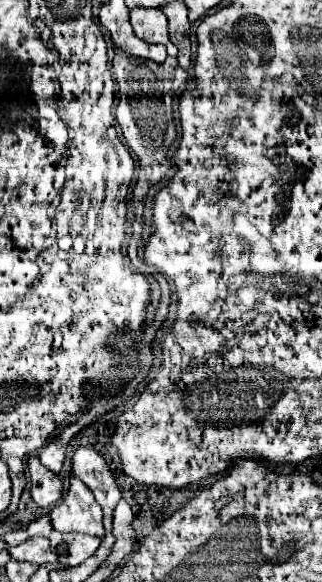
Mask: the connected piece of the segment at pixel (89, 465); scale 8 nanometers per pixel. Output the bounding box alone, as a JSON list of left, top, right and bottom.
[73,447,121,533]

